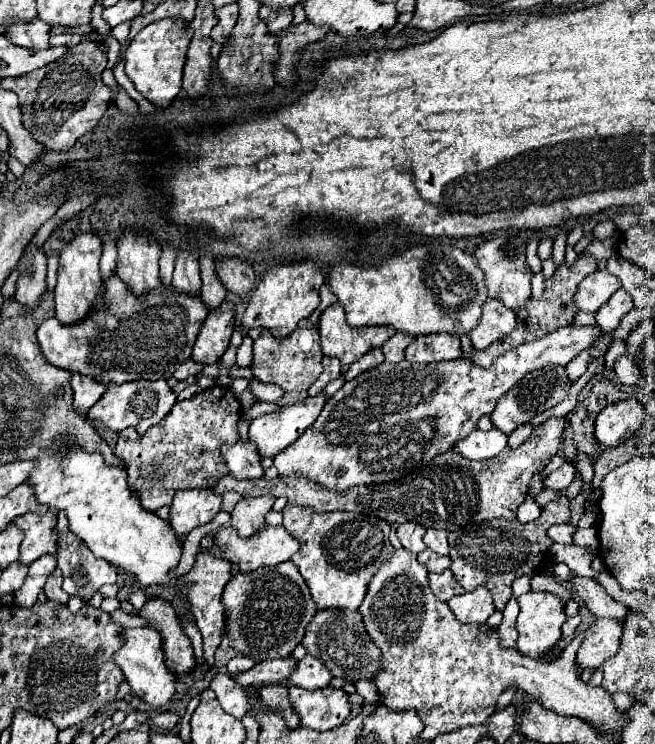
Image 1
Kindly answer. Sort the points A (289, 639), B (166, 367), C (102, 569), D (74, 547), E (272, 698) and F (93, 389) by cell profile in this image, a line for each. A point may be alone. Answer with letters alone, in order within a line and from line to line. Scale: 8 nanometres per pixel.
A
B
C D
E
F

